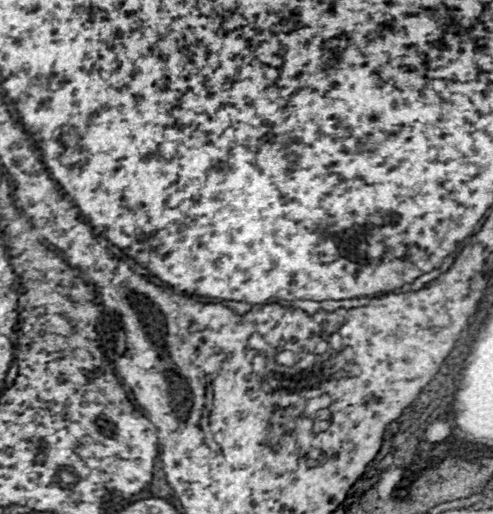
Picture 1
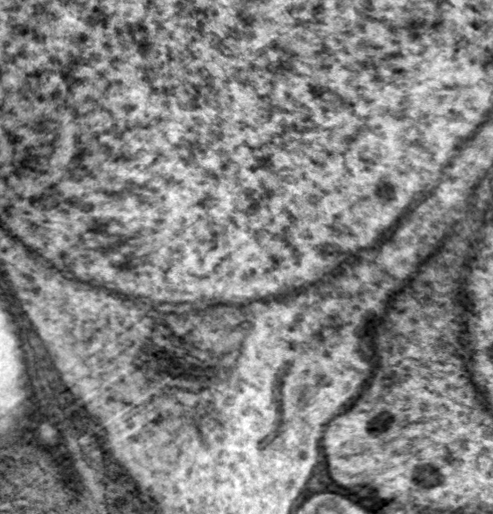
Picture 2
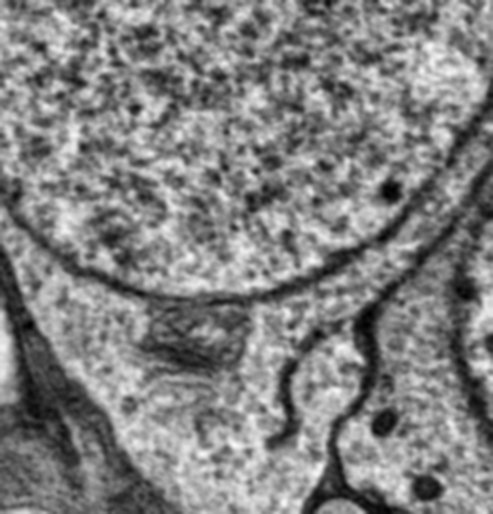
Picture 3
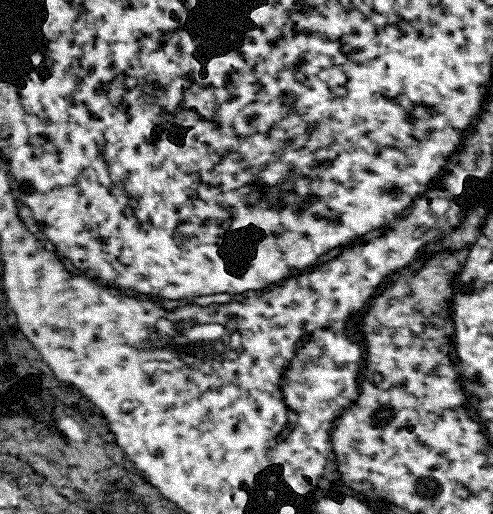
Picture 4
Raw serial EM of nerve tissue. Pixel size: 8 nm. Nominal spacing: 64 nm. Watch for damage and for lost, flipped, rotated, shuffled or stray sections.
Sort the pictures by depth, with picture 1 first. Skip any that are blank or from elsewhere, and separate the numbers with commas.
1, 2, 3, 4

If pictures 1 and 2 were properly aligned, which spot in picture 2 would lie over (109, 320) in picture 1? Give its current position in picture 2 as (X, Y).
(379, 327)

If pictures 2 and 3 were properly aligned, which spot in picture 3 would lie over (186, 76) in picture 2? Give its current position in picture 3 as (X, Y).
(197, 77)

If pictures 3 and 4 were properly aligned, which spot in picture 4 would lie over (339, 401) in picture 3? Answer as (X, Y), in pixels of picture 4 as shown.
(334, 398)

